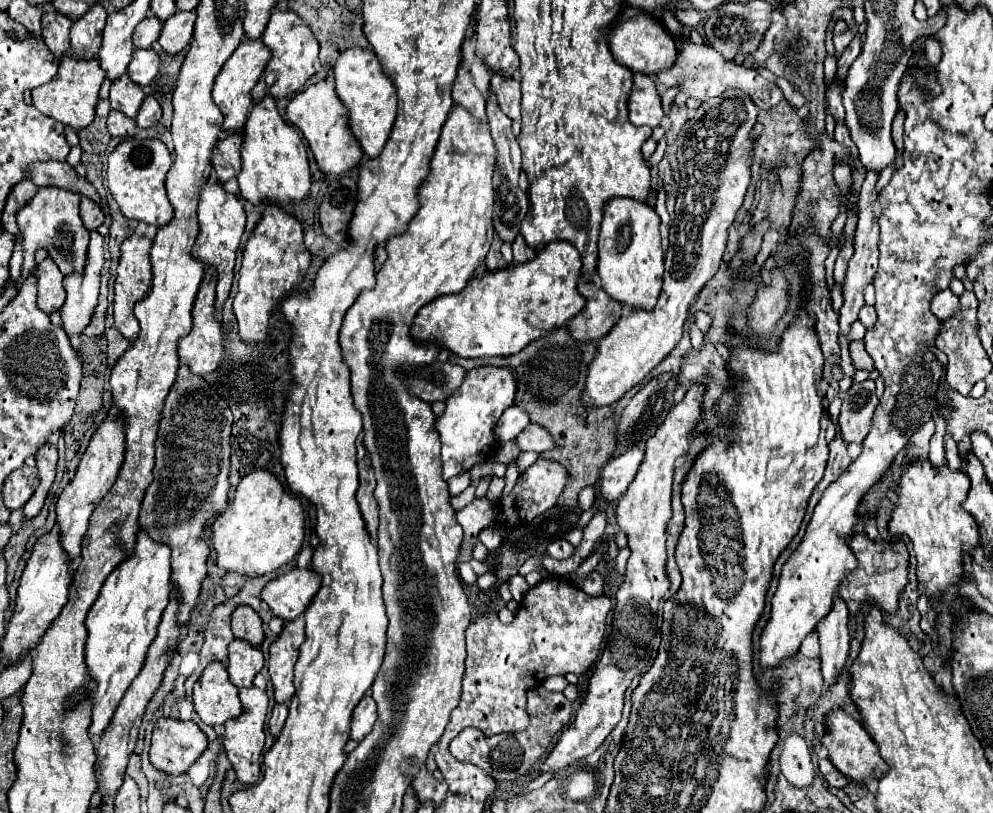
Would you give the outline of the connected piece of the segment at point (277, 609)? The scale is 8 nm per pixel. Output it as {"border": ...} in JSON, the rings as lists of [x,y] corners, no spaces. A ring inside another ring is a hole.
{"border":[[[294,567],[292,571],[268,581],[262,589],[262,599],[270,605],[274,615],[292,621],[310,605],[320,583],[322,577],[312,567]]]}

